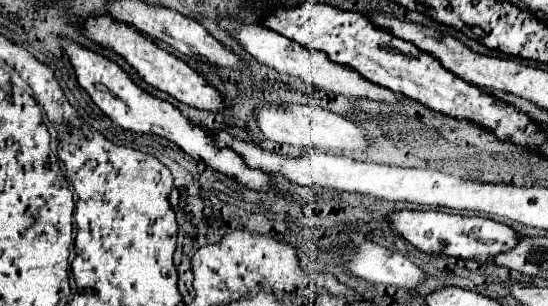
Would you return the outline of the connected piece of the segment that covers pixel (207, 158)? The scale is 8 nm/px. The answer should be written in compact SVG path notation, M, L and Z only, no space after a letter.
M61 40L63 50L69 54L71 64L77 72L77 80L79 84L87 90L87 94L91 96L91 100L121 128L125 130L133 130L133 132L145 132L145 134L157 134L163 138L173 140L183 152L187 152L189 156L193 156L195 160L205 162L207 166L211 166L213 170L219 170L227 176L237 178L241 184L245 184L247 188L253 190L273 190L269 184L269 174L265 174L263 170L251 170L245 166L245 162L241 160L239 154L235 154L233 150L217 150L211 142L211 136L195 126L191 120L187 120L175 106L171 106L169 102L155 98L151 94L147 94L145 90L141 90L139 86L135 86L131 82L131 78L111 60L103 58L97 52L91 52L75 42L69 40Z

